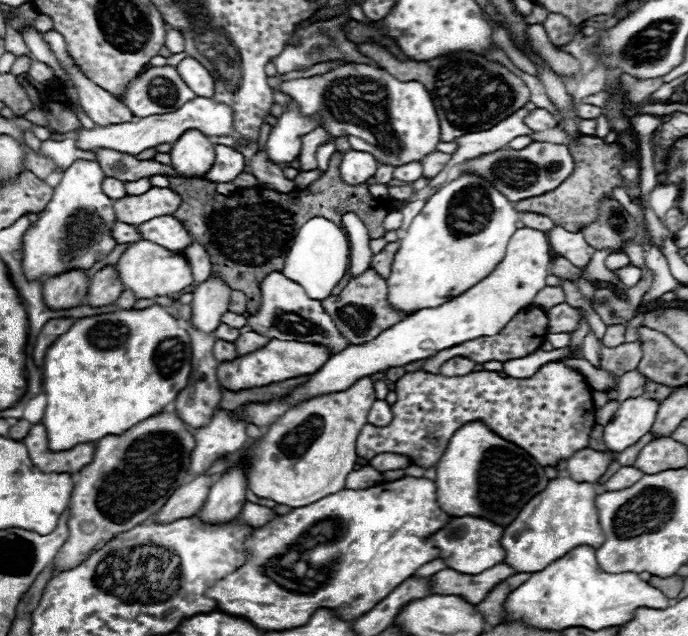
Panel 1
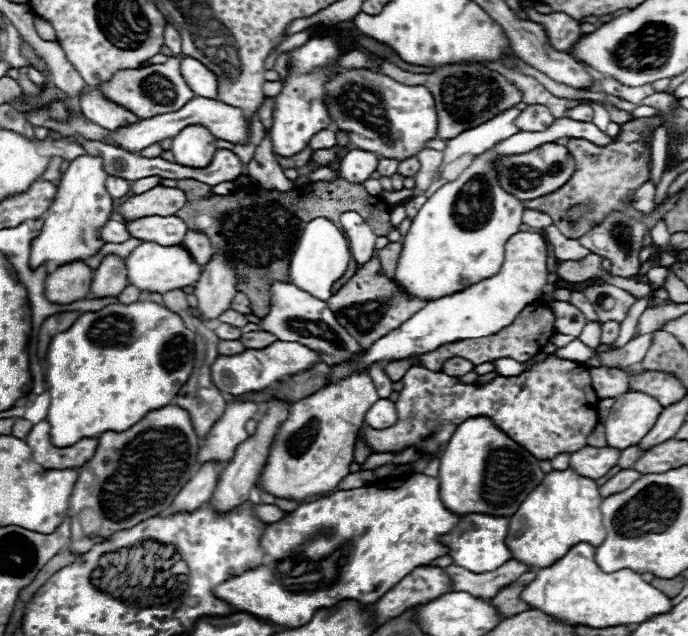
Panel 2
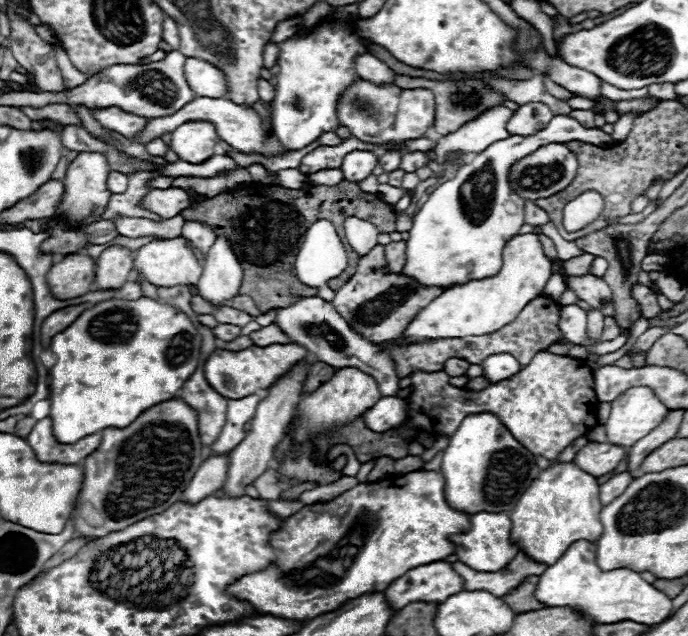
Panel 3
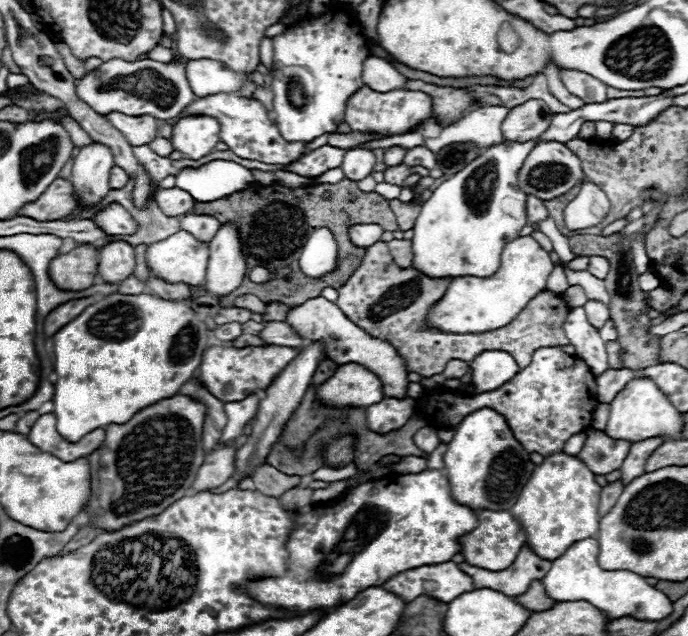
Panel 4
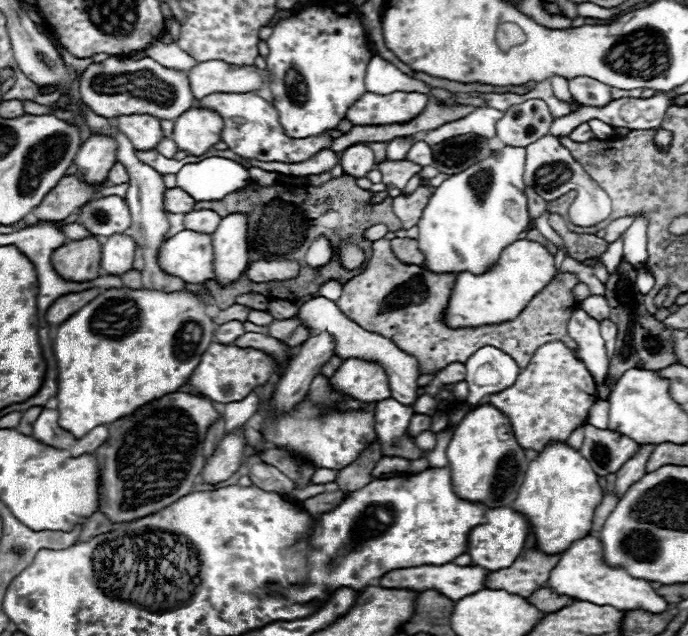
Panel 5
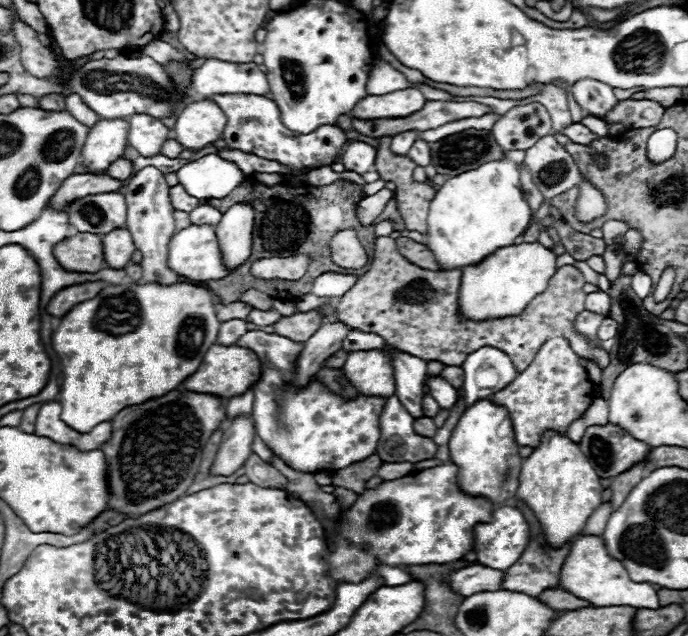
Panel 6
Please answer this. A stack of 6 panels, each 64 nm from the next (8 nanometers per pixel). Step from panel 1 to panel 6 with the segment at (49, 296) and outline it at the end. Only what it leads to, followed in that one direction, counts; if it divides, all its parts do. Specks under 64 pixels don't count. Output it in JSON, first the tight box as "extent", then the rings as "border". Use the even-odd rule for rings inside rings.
{"extent":[54,232,106,272],"border":[[[78,232],[64,238],[54,246],[54,256],[66,270],[76,272],[98,272],[106,266],[102,238],[90,232]]]}

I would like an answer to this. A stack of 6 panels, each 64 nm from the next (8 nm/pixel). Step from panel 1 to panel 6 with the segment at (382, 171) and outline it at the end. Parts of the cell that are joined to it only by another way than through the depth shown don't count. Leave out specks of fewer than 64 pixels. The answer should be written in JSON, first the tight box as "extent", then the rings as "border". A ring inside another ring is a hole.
{"extent":[390,130,418,154],"border":[[[408,130],[408,132],[396,134],[396,136],[392,138],[390,148],[392,148],[392,152],[396,152],[396,154],[406,154],[416,140],[418,140],[418,132],[416,132],[416,130]]]}

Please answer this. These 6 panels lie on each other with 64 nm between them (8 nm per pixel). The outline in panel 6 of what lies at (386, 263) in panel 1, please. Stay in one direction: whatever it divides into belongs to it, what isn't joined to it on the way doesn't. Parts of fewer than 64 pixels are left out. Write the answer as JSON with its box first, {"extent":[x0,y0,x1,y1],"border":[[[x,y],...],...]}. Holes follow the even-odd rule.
{"extent":[396,238,440,272],"border":[[[398,238],[398,240],[396,240],[396,246],[400,248],[400,252],[402,252],[412,264],[416,264],[416,266],[420,266],[420,268],[434,270],[434,272],[440,270],[438,262],[436,262],[436,258],[434,258],[434,254],[430,252],[428,246],[418,244],[418,242],[410,240],[410,238]]]}

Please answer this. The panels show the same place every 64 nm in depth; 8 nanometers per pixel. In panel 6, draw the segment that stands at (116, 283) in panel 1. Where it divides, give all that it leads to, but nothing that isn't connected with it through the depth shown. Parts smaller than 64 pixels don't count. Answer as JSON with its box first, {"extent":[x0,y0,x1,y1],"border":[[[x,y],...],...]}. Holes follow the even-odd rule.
{"extent":[102,228,136,268],"border":[[[116,228],[108,234],[104,234],[102,244],[104,244],[106,264],[112,268],[124,268],[130,262],[132,252],[136,250],[128,228]]]}

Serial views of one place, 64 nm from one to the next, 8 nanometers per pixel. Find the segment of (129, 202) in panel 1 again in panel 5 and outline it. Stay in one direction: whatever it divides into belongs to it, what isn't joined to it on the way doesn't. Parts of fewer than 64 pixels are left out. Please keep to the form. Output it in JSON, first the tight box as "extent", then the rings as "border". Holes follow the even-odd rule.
{"extent":[164,188,196,214],"border":[[[168,188],[164,194],[164,206],[168,212],[186,214],[186,212],[192,212],[194,204],[196,204],[196,200],[192,196],[188,196],[182,188]]]}

